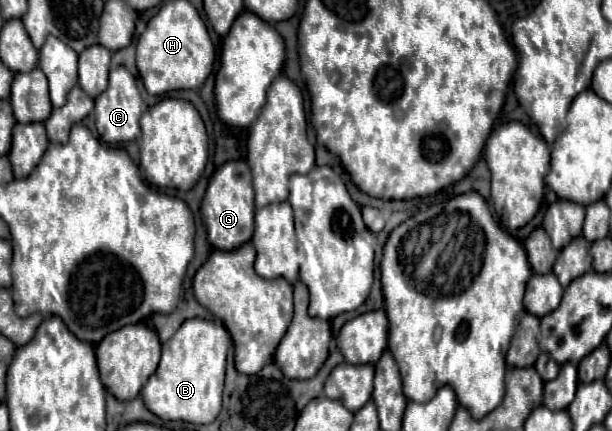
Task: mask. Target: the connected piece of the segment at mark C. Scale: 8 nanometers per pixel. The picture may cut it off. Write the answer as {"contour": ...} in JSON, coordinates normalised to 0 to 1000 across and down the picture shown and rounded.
{"contour":[[[204,153],[185,158],[178,167],[178,204],[155,232],[155,288],[158,288],[162,316],[175,334],[224,325],[230,311],[230,297],[227,297],[230,260],[234,260],[234,232],[230,232],[230,218],[224,209],[221,181],[208,167]]]}

